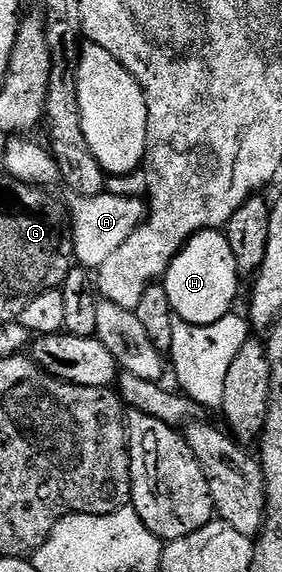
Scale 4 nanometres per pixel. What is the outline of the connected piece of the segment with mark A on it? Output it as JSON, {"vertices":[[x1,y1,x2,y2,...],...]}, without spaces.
{"vertices":[[106,193,90,197,75,197,69,203,69,219,75,236,75,258,88,269,97,269,109,261,109,256,133,233,149,214,149,207,142,198,133,196,113,196]]}

